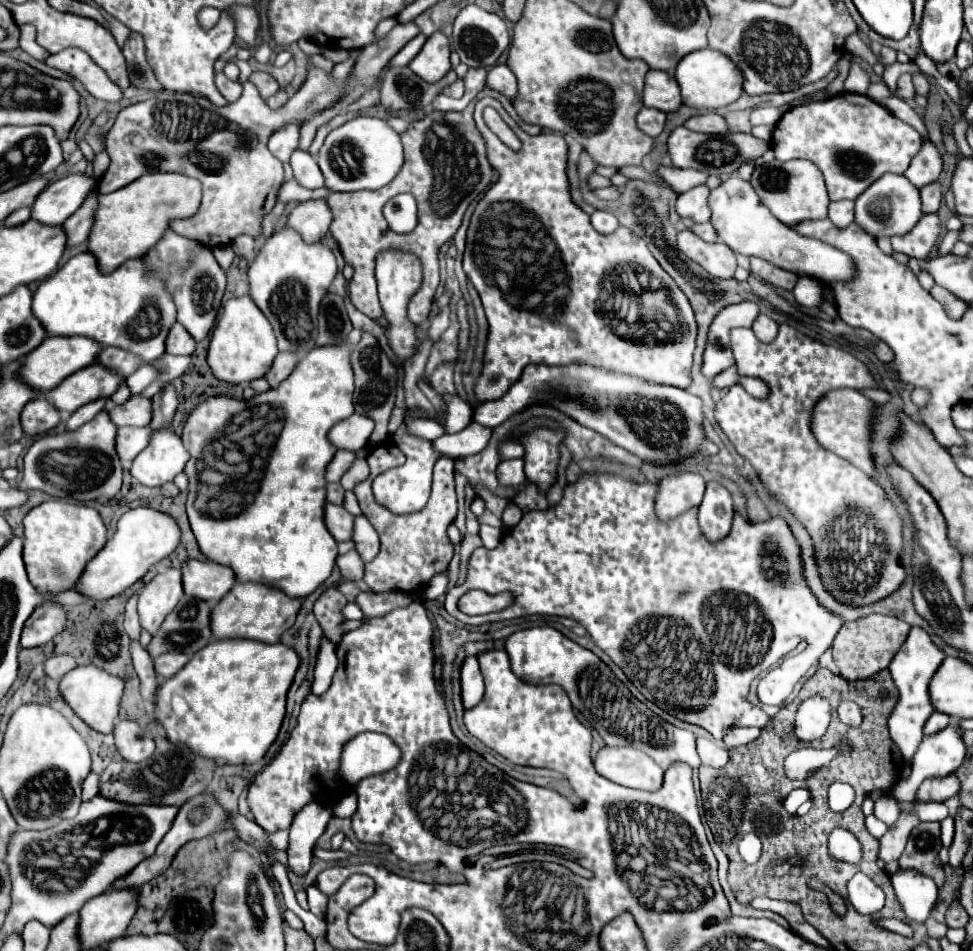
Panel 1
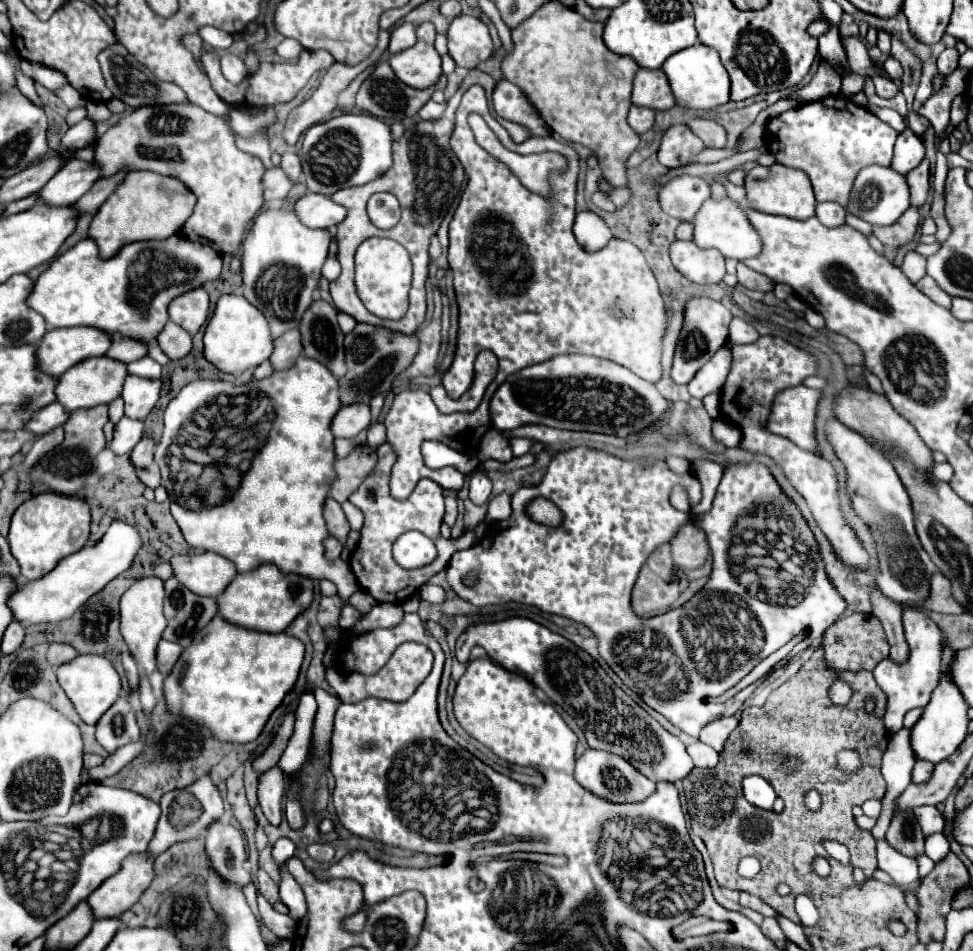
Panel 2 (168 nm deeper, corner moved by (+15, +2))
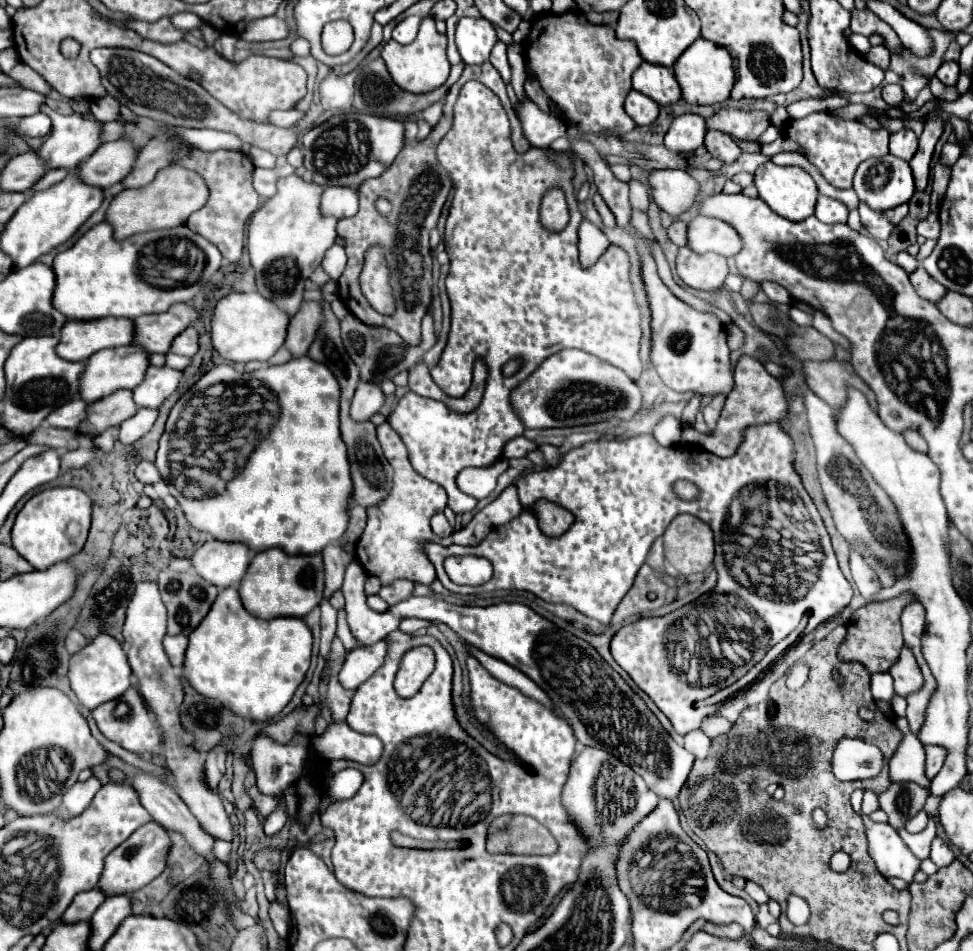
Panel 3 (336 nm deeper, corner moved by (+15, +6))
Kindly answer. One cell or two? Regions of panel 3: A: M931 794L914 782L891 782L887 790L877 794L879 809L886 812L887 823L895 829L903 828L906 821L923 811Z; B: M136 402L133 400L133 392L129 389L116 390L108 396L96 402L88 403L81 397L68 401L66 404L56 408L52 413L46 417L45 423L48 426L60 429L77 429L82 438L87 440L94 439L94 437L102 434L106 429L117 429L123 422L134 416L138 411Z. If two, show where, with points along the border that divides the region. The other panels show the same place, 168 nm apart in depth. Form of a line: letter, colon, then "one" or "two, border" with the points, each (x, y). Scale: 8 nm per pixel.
A: one
B: two, border (89, 403), (86, 406), (86, 416), (77, 426), (77, 429)

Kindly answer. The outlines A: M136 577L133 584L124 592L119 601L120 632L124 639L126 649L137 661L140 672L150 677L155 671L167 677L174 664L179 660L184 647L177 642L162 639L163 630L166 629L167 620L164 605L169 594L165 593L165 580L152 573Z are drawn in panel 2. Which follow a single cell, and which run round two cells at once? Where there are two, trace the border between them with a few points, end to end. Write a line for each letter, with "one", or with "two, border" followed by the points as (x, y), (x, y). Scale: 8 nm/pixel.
A: two, border (161, 638), (155, 647), (154, 659), (157, 670)

